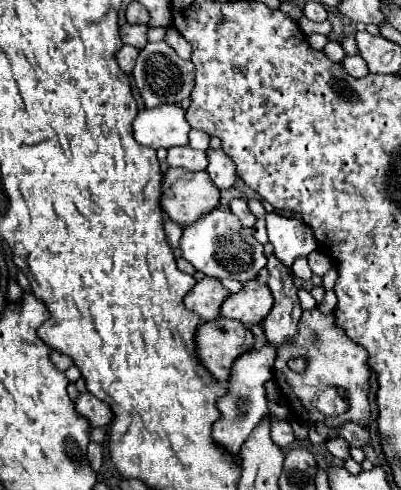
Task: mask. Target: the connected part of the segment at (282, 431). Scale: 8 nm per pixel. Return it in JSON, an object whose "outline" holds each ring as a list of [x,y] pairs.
{"outline":[[[272,420],[272,422],[270,422],[270,436],[272,436],[272,440],[274,440],[280,448],[292,444],[292,440],[294,440],[292,426],[290,426],[286,420]]]}

